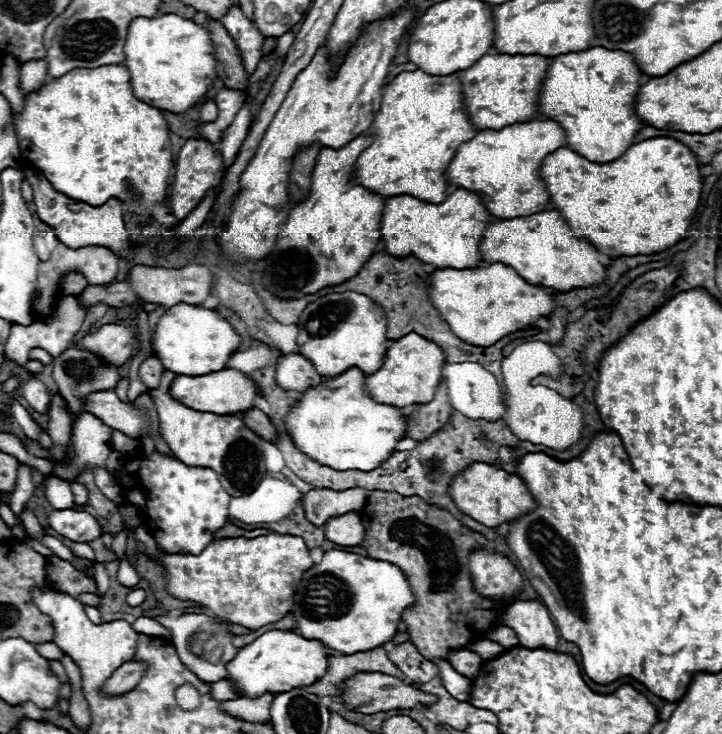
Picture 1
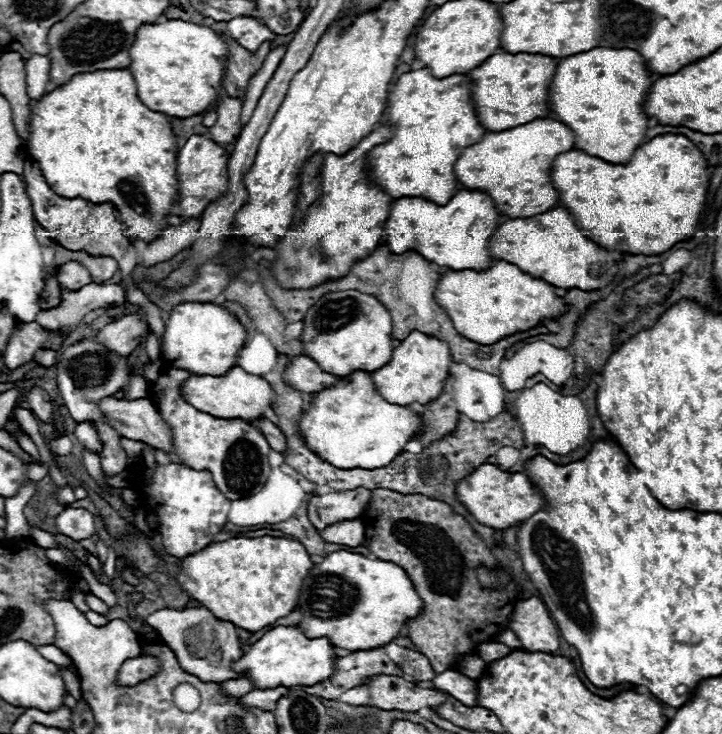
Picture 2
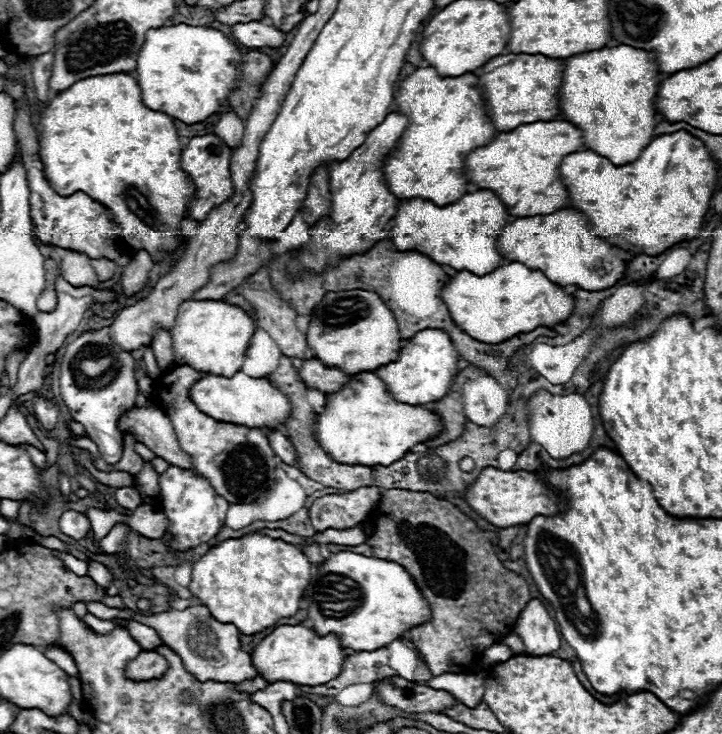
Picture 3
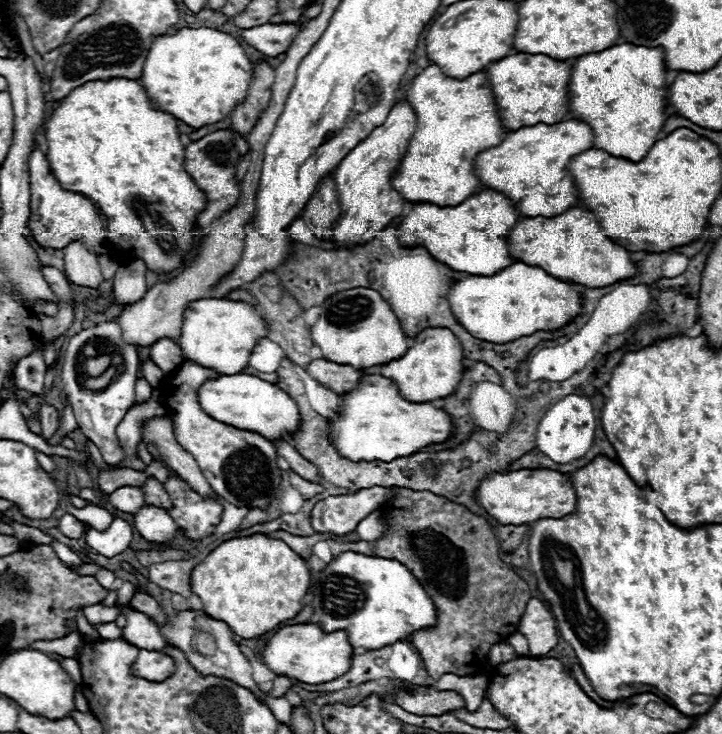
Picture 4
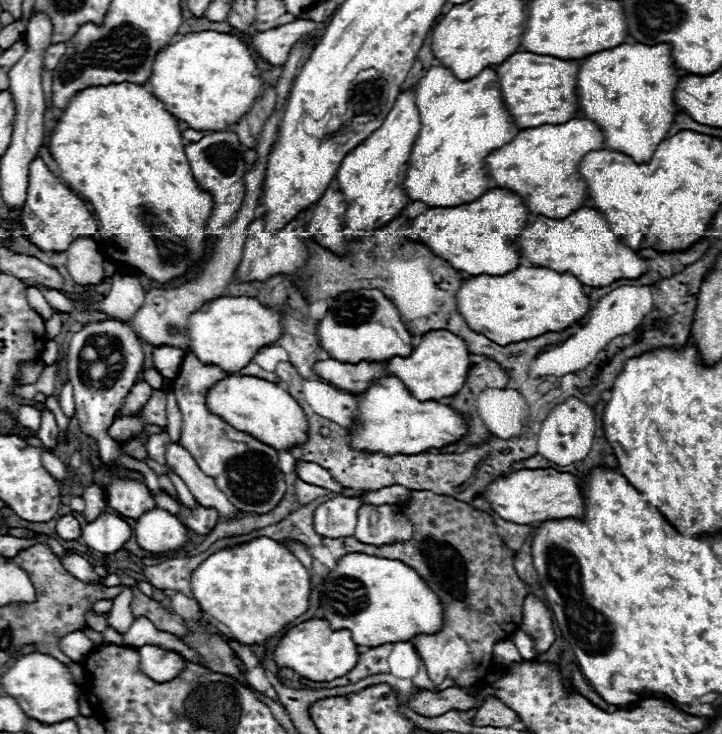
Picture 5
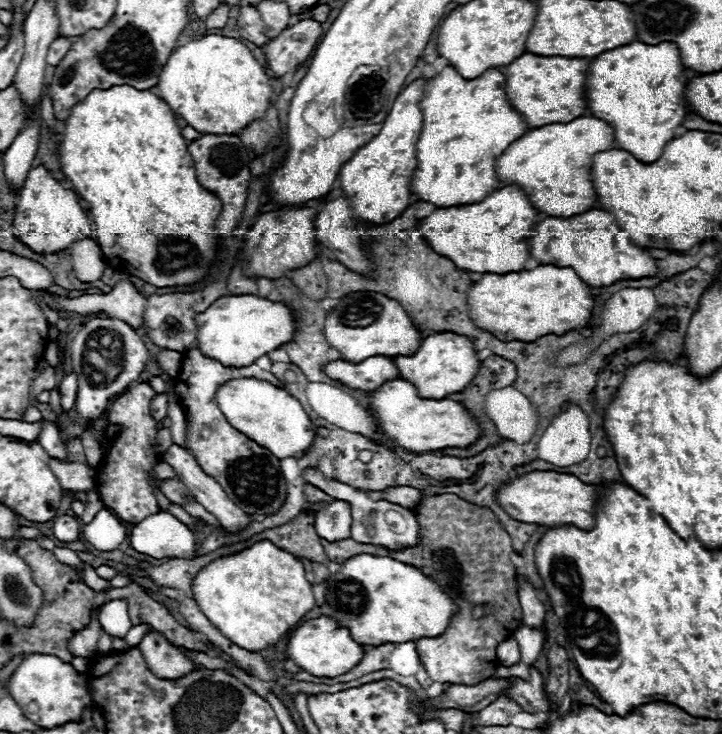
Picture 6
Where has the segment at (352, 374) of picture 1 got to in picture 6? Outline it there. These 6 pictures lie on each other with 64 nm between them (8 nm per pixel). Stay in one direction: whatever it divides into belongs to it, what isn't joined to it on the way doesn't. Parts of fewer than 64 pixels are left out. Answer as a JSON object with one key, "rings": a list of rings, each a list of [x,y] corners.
{"rings":[[[388,380],[370,396],[370,410],[384,434],[398,446],[414,452],[432,452],[440,448],[468,448],[480,438],[476,418],[452,398],[420,398],[414,384],[406,380]]]}

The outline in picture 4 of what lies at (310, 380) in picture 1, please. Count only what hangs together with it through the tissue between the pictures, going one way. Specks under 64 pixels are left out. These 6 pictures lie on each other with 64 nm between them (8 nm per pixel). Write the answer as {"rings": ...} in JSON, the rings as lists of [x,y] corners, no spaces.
{"rings":[[[312,360],[308,366],[308,374],[314,380],[322,382],[324,386],[330,386],[332,390],[338,390],[342,394],[354,390],[360,384],[360,380],[366,376],[366,370],[336,364],[330,360]]]}

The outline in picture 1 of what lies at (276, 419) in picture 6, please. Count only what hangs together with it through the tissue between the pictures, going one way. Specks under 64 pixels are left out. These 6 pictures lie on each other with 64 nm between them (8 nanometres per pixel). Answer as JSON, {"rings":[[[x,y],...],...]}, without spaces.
{"rings":[[[220,370],[214,374],[204,374],[204,376],[178,376],[172,386],[170,386],[172,396],[200,412],[212,412],[220,416],[236,416],[246,410],[254,408],[256,396],[262,396],[258,384],[250,380],[244,372],[238,370]]]}

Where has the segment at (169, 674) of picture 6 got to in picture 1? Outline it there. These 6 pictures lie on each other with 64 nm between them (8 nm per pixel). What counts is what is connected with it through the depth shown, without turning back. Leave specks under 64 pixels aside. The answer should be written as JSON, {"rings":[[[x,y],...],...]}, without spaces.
{"rings":[[[124,662],[106,682],[104,692],[106,694],[124,694],[132,690],[142,680],[146,670],[148,670],[146,662]]]}

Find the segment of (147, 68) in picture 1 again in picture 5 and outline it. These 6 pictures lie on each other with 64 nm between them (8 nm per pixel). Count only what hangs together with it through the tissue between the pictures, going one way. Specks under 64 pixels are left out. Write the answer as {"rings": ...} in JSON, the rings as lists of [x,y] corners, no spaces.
{"rings":[[[212,30],[186,34],[182,40],[164,48],[156,56],[148,86],[176,118],[194,130],[212,132],[224,132],[238,124],[264,92],[264,80],[248,48],[236,36]]]}

